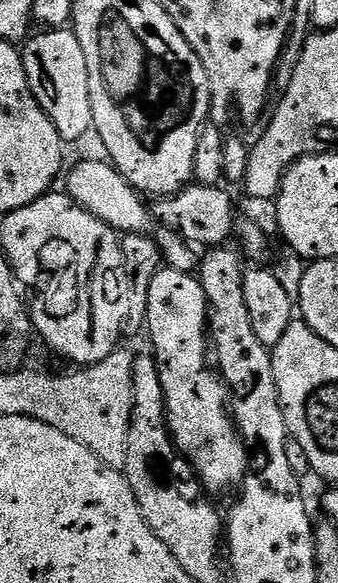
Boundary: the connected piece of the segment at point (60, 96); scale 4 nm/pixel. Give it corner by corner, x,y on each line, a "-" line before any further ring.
48,28
40,33
44,34
33,33
22,46
26,80
30,84
30,92
34,92
34,100
38,100
38,104
44,109
46,116
50,116
50,124
54,124
54,128
58,128
58,136
64,139
65,143
72,144
79,138
86,137
93,129
86,56
82,52
82,44
78,44
75,33
71,29

